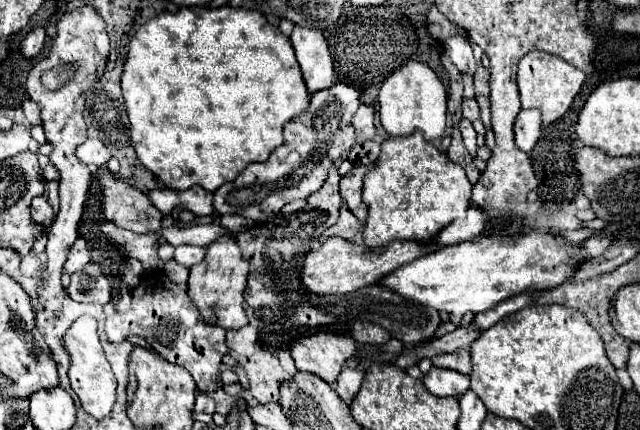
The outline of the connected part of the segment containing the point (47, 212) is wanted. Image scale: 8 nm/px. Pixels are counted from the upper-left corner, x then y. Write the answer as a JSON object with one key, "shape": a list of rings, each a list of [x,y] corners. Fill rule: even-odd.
{"shape":[[[41,196],[41,202],[39,200],[33,200],[31,206],[29,206],[29,210],[31,210],[33,222],[39,224],[39,226],[49,226],[53,222],[53,218],[55,218],[49,202],[43,196]]]}

